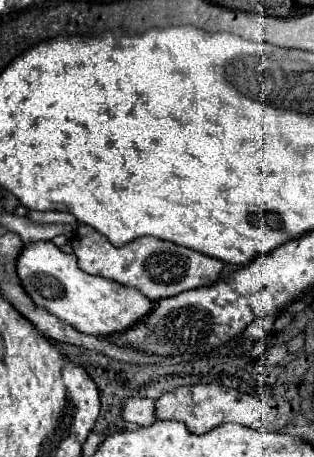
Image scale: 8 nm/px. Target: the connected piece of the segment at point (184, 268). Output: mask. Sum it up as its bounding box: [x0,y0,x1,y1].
[72,223,224,301]

